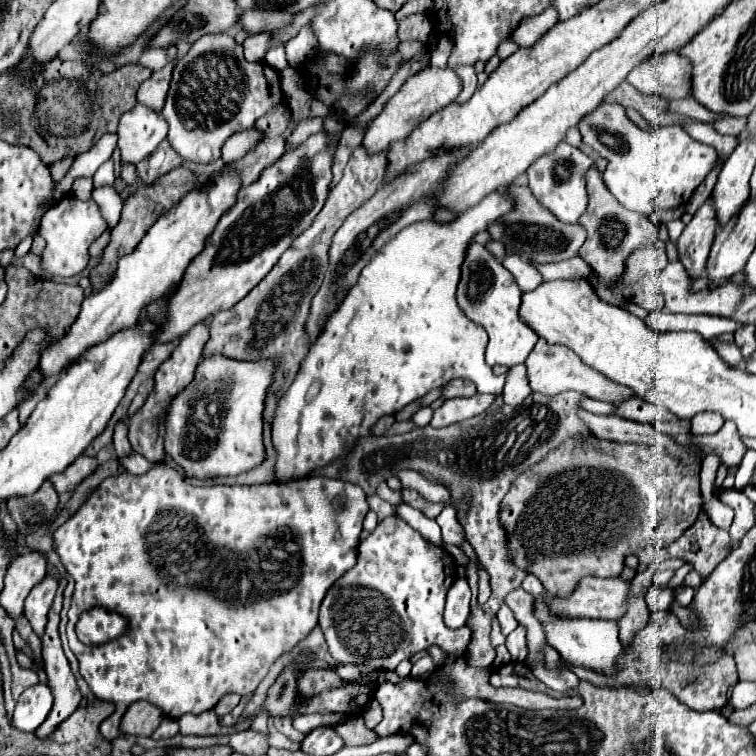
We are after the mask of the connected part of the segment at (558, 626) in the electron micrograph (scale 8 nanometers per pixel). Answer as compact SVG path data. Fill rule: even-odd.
M536 597L536 617L544 625L544 633L548 643L562 655L564 661L576 667L590 669L598 675L614 675L618 667L618 657L622 653L622 645L618 641L618 625L614 621L602 619L558 619L550 615L544 605L544 597Z

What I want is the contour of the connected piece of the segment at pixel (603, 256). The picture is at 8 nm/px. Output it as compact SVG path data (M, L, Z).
M596 165L588 169L586 183L588 183L590 205L578 223L586 229L588 237L580 247L578 255L598 273L598 277L618 281L624 271L626 255L640 245L652 245L656 241L658 227L644 213L634 213L624 205L618 205L618 199L612 197L610 189L606 189L606 183L602 181L602 173L596 169Z

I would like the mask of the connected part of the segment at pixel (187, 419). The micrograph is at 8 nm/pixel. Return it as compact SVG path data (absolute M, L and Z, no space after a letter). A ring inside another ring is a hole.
M220 355L200 361L192 383L174 397L166 417L166 453L184 469L186 477L234 477L262 463L262 409L274 365L274 361L232 361Z

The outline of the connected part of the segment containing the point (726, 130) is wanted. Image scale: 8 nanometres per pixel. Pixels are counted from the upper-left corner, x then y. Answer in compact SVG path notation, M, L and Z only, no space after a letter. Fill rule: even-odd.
M726 115L726 117L716 119L714 129L720 135L734 135L734 137L738 137L746 129L746 123L748 123L748 119L744 119L744 117L730 117L730 115Z

